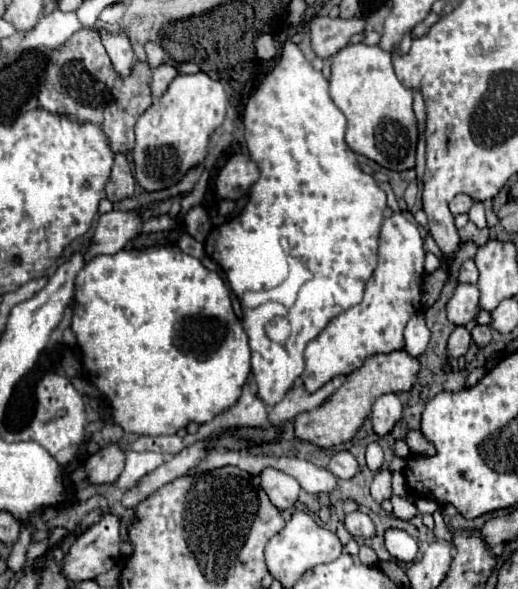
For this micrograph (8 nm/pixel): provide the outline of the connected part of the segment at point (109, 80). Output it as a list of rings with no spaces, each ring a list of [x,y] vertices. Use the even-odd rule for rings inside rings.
[[[93,29],[77,31],[63,47],[53,51],[47,65],[45,89],[39,93],[39,103],[45,111],[71,117],[77,123],[93,123],[105,131],[109,149],[115,155],[112,171],[105,185],[107,199],[111,203],[134,195],[135,179],[132,176],[125,154],[133,149],[135,135],[133,127],[143,111],[151,105],[149,95],[149,75],[151,67],[145,63],[135,63],[133,75],[121,79],[109,61],[109,55],[101,43],[101,37]]]

